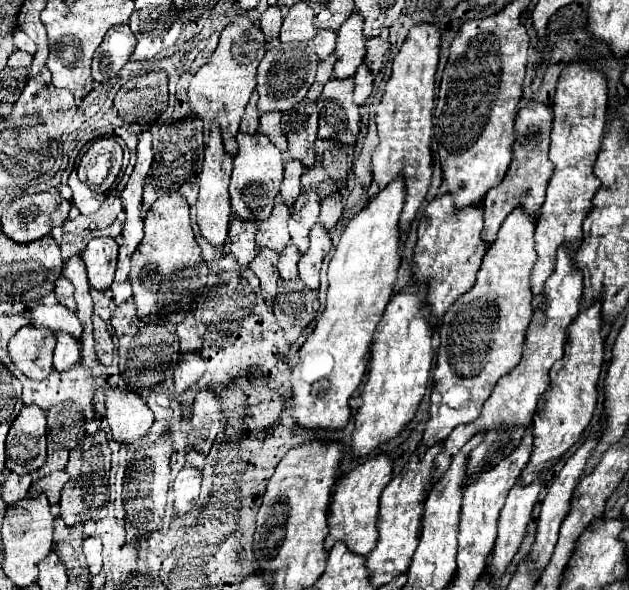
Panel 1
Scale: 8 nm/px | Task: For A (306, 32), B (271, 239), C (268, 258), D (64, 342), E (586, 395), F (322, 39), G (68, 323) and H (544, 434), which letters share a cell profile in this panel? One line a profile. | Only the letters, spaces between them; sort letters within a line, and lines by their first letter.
A
B
C
D
E H
F
G

